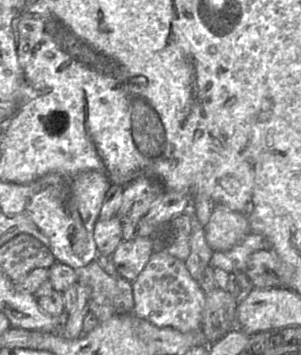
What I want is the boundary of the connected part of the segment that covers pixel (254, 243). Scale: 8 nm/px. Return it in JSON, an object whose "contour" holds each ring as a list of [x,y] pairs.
{"contour":[[[255,232],[248,234],[239,244],[228,251],[213,251],[210,266],[220,268],[235,275],[241,291],[241,300],[253,290],[253,285],[245,273],[249,257],[260,250],[269,249],[267,239]]]}

